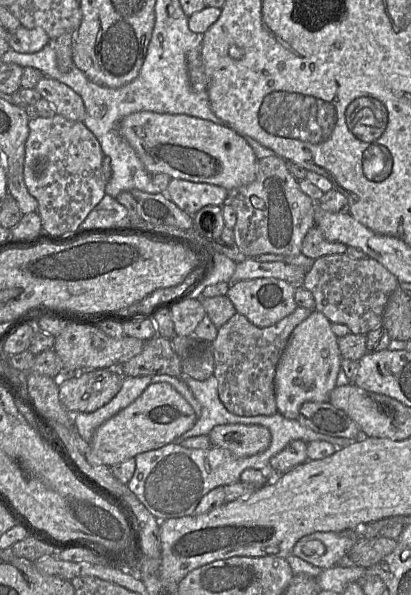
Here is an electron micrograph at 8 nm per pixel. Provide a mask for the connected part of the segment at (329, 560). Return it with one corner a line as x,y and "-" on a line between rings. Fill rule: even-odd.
314,532
301,537
295,544
291,554
321,569
328,569
338,565
342,558
349,553
356,543
356,538
341,535
337,532
-
308,541
320,541
324,552
320,556
308,557
302,551

